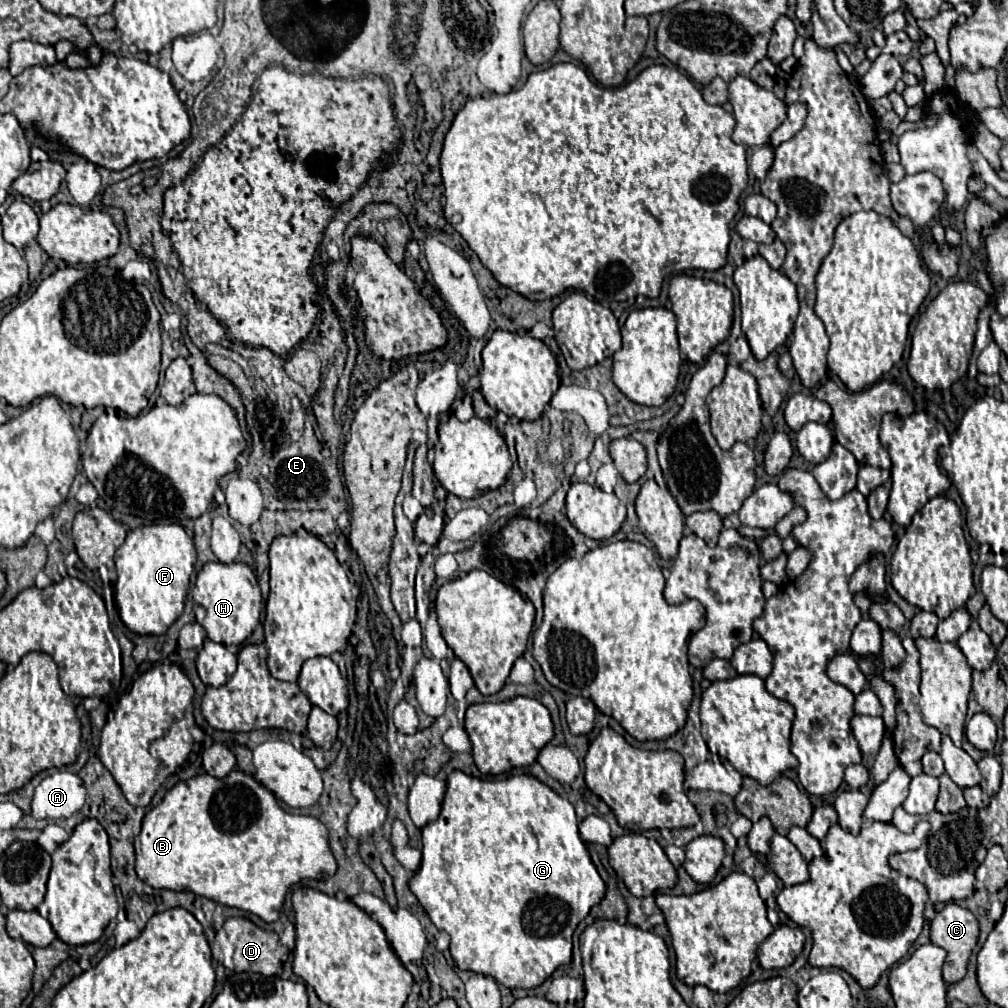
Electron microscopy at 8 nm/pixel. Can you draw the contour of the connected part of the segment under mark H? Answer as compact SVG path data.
M206 562L196 576L192 598L194 598L196 622L206 628L208 638L214 642L226 646L242 644L260 622L260 612L262 612L260 586L254 572L246 564Z

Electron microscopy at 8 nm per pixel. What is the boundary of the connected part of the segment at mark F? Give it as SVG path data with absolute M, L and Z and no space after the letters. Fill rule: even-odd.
M152 524L128 532L126 542L114 554L117 572L115 605L128 630L136 634L162 634L170 628L184 610L194 560L194 542L178 524Z

